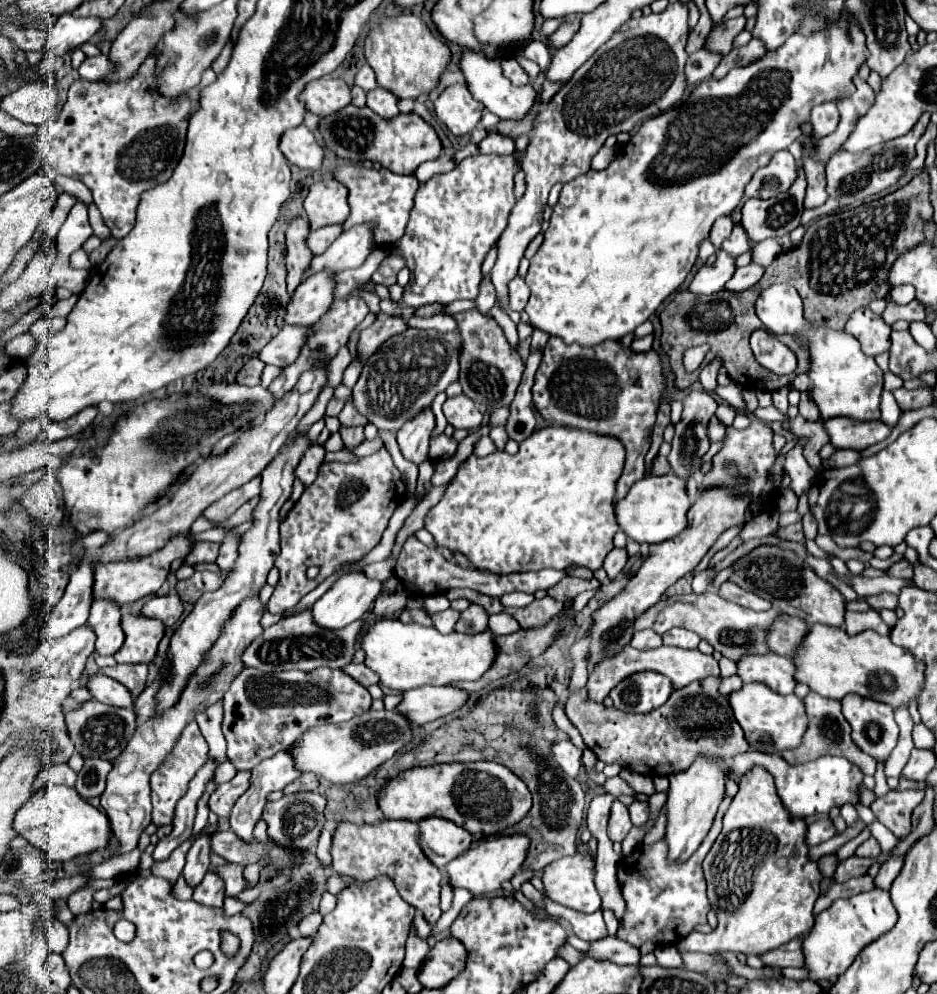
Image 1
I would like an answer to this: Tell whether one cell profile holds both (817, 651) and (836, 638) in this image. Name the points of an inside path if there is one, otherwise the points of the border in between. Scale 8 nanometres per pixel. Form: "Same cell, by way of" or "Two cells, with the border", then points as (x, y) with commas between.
Same cell, by way of (818, 648)

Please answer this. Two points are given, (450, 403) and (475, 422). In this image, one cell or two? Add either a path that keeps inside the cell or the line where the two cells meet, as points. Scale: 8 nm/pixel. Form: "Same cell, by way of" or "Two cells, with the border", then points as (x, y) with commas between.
Same cell, by way of (462, 414)

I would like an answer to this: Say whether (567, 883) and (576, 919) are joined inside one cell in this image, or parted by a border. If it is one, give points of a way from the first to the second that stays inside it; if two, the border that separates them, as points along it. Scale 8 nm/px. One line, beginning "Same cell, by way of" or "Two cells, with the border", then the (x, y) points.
Two cells, with the border (547, 900), (582, 913), (592, 914), (602, 909)

